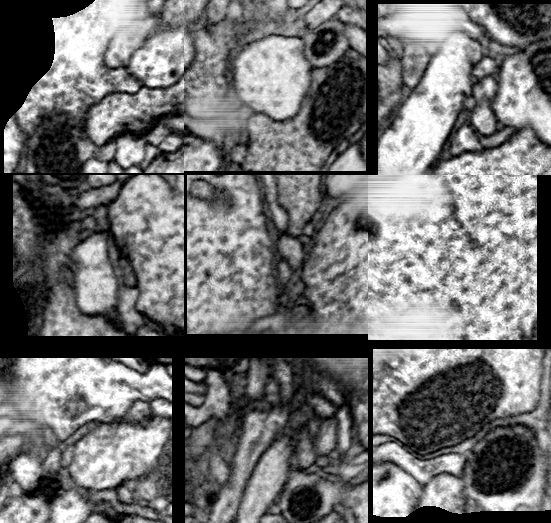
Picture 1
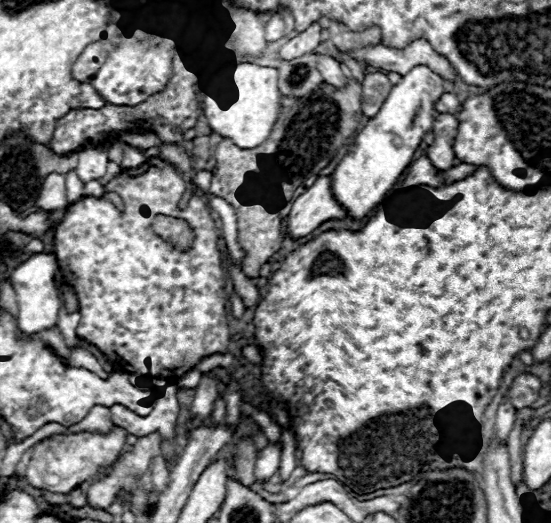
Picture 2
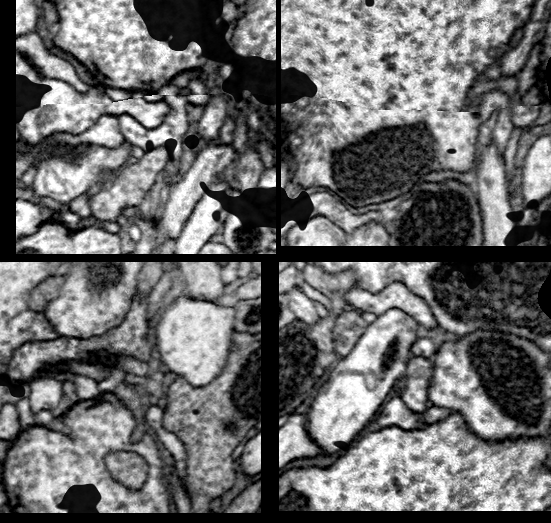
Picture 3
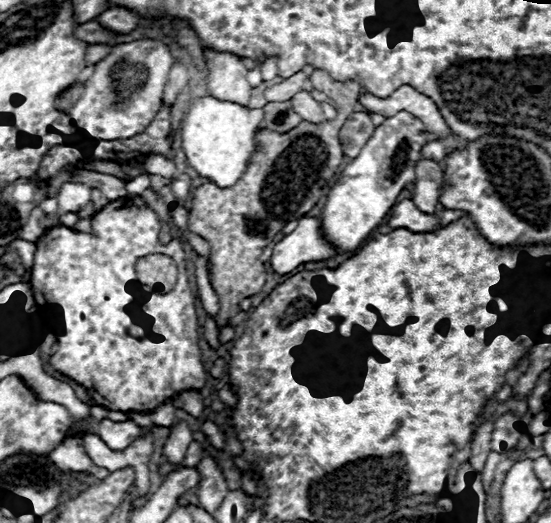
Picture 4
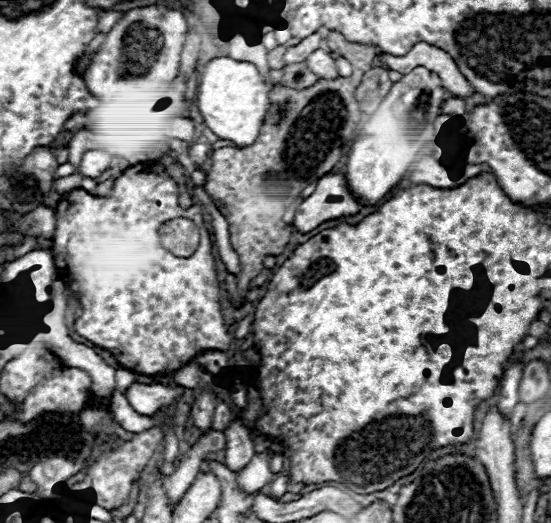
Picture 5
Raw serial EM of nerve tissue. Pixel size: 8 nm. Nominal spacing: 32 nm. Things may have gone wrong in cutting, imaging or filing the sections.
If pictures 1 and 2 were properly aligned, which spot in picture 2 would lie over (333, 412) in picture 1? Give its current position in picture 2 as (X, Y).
(279, 431)

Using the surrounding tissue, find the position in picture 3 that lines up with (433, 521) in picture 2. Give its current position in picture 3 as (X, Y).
(426, 237)

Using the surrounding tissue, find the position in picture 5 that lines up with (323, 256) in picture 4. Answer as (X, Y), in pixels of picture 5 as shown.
(344, 214)

